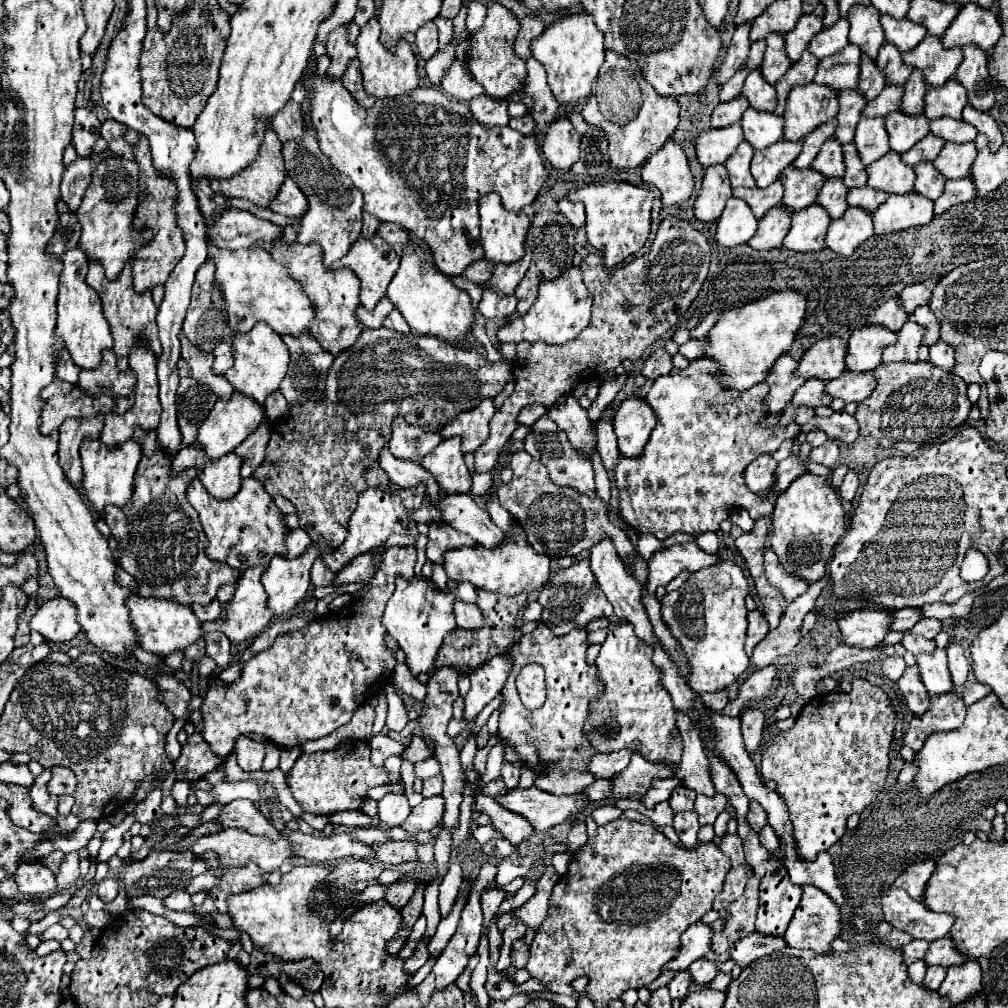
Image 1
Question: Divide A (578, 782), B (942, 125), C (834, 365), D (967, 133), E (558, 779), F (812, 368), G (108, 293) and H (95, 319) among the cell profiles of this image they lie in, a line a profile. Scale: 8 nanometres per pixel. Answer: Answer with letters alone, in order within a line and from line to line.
A E
B D
C F
G
H

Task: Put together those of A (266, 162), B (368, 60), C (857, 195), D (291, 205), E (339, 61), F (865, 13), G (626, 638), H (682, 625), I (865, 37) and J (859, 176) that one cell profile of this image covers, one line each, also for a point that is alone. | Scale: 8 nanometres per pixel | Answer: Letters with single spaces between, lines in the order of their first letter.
A
B
C
D
E
F I
G
H
J

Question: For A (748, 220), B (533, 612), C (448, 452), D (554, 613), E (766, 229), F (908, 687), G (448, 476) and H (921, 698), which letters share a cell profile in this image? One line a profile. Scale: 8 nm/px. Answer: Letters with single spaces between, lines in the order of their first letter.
A
B
C G
D
E
F H

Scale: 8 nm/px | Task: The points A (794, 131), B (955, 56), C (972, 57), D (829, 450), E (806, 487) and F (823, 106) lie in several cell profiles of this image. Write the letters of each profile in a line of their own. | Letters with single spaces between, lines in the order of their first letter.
A F
B
C
D
E

